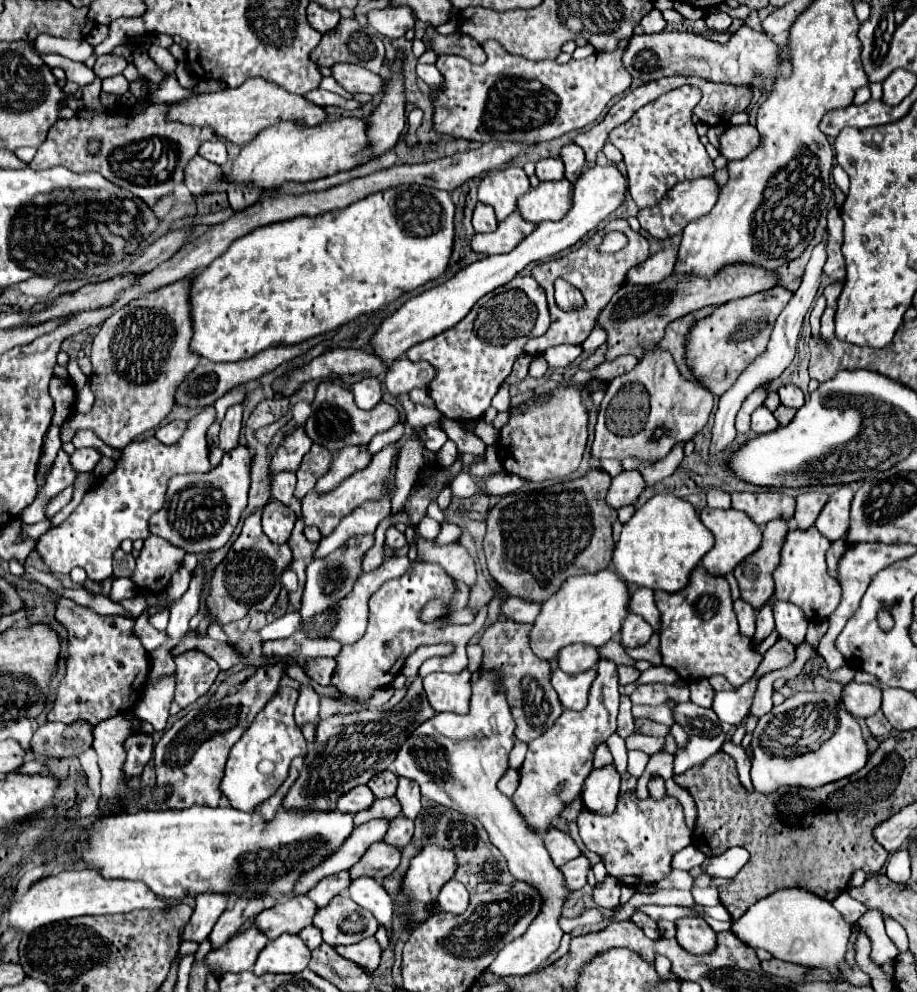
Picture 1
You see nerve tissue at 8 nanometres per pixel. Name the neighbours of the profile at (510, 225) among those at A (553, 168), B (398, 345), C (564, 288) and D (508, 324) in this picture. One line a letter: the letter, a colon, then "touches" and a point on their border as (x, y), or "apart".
A: apart
B: touches (514, 247)
C: apart
D: apart

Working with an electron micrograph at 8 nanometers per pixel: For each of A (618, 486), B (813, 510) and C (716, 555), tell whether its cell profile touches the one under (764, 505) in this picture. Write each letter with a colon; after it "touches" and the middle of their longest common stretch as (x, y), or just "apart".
A: apart
B: touches (794, 510)
C: touches (748, 517)

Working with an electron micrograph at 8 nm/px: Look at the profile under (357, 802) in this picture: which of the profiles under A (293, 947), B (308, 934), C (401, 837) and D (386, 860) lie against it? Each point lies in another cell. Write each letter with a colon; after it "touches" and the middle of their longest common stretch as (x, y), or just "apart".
A: apart
B: apart
C: apart
D: apart

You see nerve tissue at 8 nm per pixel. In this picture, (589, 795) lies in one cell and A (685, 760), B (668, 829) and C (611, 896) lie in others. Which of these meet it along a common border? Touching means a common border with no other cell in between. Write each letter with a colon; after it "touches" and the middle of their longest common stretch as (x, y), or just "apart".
A: apart
B: touches (604, 814)
C: apart

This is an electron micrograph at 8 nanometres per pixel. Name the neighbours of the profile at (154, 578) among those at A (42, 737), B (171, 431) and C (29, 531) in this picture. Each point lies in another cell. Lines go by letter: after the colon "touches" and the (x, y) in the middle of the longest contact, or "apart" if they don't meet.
A: apart
B: apart
C: apart

